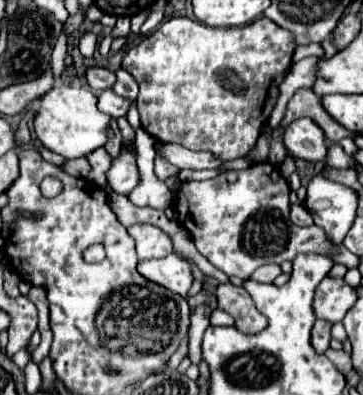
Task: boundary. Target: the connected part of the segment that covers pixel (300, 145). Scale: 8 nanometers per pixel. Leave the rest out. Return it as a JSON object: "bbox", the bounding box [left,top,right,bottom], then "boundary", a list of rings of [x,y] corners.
{"bbox":[284,118,328,162],"boundary":[[[298,118],[286,128],[284,146],[290,156],[306,162],[324,162],[328,156],[328,140],[310,118]]]}

